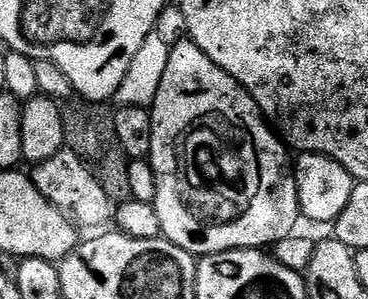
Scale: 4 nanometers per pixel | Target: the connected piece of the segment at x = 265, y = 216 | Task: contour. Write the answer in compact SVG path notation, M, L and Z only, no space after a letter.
M182 40L171 45L165 75L161 75L161 87L157 87L155 101L149 106L149 160L155 172L162 236L196 258L230 249L266 250L274 247L281 239L292 236L296 232L295 224L301 221L289 157L287 161L288 146L263 116L247 90L242 89L225 70L217 67L217 63L213 63L213 59L209 59L209 55L205 55L205 51L201 51L194 41Z

